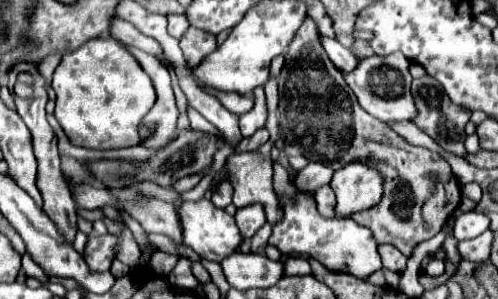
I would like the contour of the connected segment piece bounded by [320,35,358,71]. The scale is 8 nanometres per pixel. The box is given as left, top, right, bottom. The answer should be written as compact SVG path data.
M320 35L320 41L322 41L322 47L324 47L326 55L330 57L330 61L332 61L338 69L352 71L352 69L358 65L358 59L352 55L352 51L346 49L346 47L342 47L342 45L338 45L336 39Z

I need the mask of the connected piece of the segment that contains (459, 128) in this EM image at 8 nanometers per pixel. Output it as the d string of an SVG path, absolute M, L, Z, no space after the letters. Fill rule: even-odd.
M420 77L412 81L412 97L414 97L414 105L418 109L418 117L414 117L414 125L418 129L422 129L426 135L430 135L444 151L450 151L454 155L466 153L464 149L464 125L470 121L470 111L464 107L454 105L448 95L444 93L444 89L440 87L440 83L432 77Z

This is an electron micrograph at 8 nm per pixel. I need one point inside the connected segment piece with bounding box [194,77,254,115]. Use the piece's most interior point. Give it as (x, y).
(237, 103)

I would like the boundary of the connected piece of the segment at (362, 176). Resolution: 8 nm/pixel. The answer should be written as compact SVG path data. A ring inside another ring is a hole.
M354 161L352 165L334 171L330 187L334 189L338 199L338 217L348 217L352 213L378 205L378 201L382 199L382 185L382 173L378 173L378 169L374 167L368 167L366 163Z

